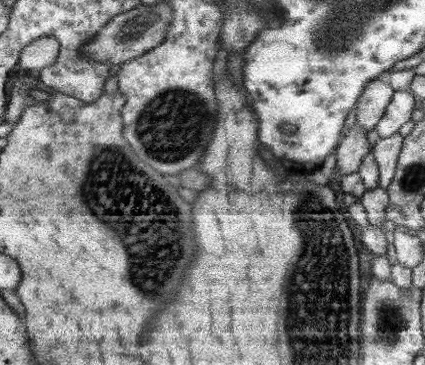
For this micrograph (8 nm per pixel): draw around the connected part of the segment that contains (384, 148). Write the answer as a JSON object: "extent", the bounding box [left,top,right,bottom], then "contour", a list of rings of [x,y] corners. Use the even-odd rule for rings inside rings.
{"extent":[371,133,403,188],"contour":[[[398,133],[389,138],[380,138],[374,144],[371,154],[379,169],[379,188],[389,188],[402,146],[403,139]]]}

